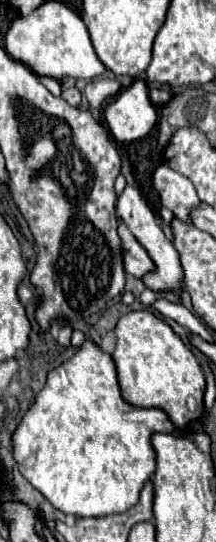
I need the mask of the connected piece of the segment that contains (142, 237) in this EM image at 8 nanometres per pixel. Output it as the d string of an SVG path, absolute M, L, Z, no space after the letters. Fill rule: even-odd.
M128 184L124 188L124 192L118 198L118 206L116 212L120 216L120 220L130 228L130 232L136 236L136 240L146 248L146 252L150 254L150 258L156 264L156 272L144 276L144 284L150 290L180 290L180 282L182 282L182 266L180 266L180 258L176 248L172 246L172 242L164 236L164 232L154 216L154 212L150 210L148 202L142 198L140 190L132 184Z

